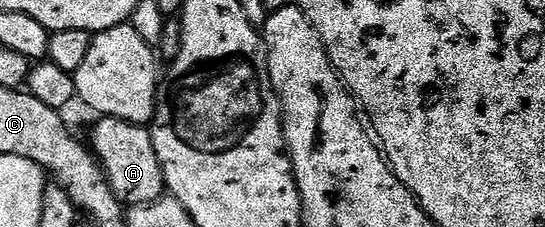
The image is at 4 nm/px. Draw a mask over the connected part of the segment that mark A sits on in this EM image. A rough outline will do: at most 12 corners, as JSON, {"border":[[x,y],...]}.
{"border":[[100,116],[91,151],[128,208],[165,195],[143,124]]}

